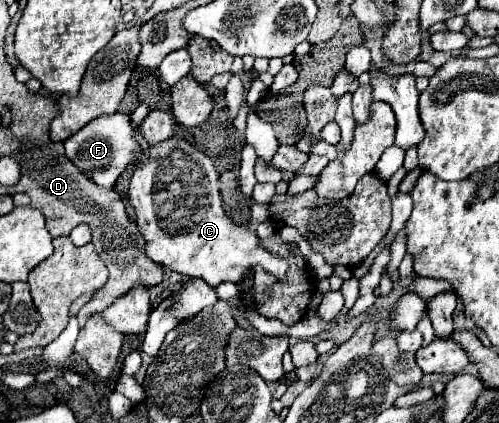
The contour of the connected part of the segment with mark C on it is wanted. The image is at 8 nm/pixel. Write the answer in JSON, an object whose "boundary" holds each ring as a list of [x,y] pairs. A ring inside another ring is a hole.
{"boundary":[[[167,138],[149,146],[145,168],[135,168],[129,184],[135,222],[147,242],[147,258],[183,276],[203,278],[209,286],[219,282],[239,284],[245,274],[257,268],[283,280],[289,258],[269,252],[256,232],[257,225],[270,217],[268,207],[264,207],[267,205],[252,201],[251,221],[247,226],[237,226],[223,212],[217,180],[213,160],[187,140]]]}

